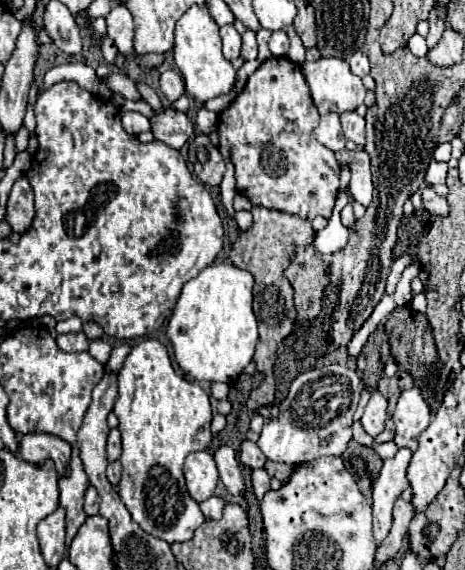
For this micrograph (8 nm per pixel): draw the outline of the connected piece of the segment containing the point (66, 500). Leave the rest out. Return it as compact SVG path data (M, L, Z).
M72 448L72 460L68 478L60 478L60 506L66 508L66 546L72 542L80 526L86 522L86 514L82 510L84 492L88 488L88 478L82 468L82 460L78 458L78 448Z

